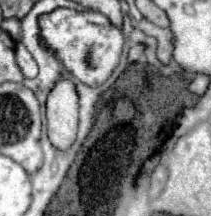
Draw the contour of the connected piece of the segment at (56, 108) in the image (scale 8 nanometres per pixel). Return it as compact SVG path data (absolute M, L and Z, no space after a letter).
M66 72L48 94L46 120L52 146L66 152L74 144L78 132L78 90Z

